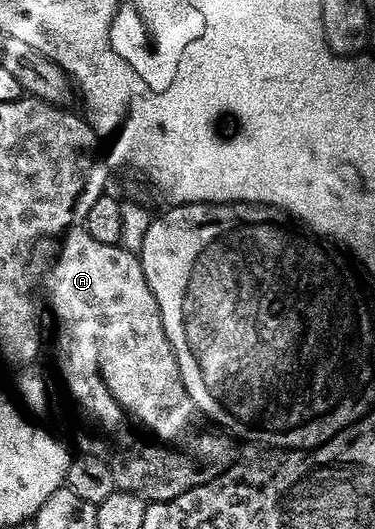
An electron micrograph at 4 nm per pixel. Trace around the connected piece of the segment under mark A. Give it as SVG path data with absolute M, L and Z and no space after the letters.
M82 225L75 226L65 232L61 236L60 242L62 244L58 247L58 256L55 257L54 264L46 271L44 299L48 304L49 314L50 311L54 314L54 323L58 326L58 367L62 370L66 391L70 394L75 409L78 410L78 428L74 431L75 437L78 438L77 450L88 455L99 455L110 466L117 490L139 492L142 498L147 501L175 499L180 493L190 491L194 487L206 483L209 479L213 479L219 468L227 462L226 450L229 449L230 443L218 431L209 431L206 427L194 427L199 412L180 377L180 365L176 361L176 353L164 333L164 321L160 317L156 297L152 293L152 289L148 289L148 281L144 277L141 258L135 252L127 251L117 243L96 241Z

